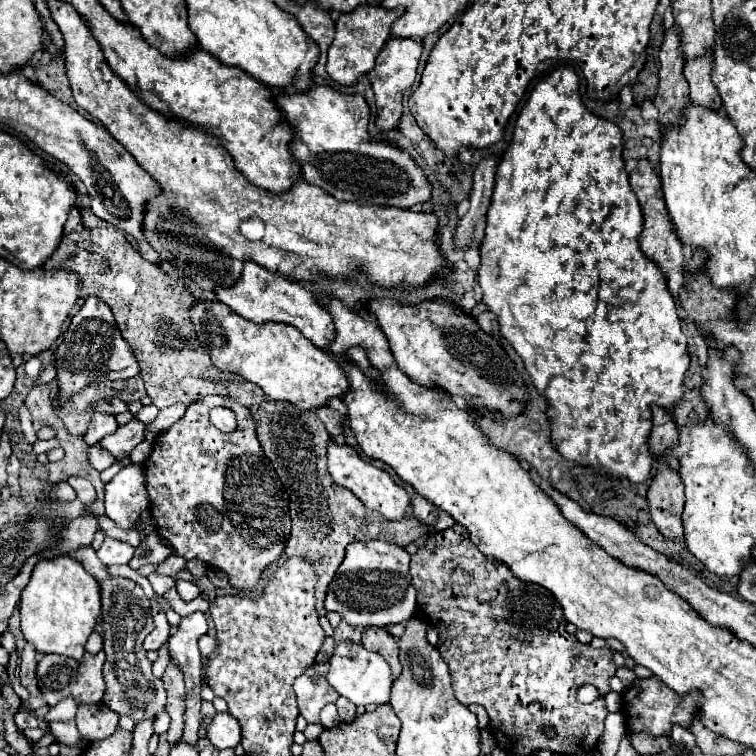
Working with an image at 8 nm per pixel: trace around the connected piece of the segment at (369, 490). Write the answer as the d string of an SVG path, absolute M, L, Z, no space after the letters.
M334 440L328 444L328 472L338 486L352 490L366 508L384 514L388 520L400 520L406 514L406 510L410 508L408 492L402 486L398 486L386 470L380 470L380 468L364 462L358 456L358 452L348 444L336 444Z

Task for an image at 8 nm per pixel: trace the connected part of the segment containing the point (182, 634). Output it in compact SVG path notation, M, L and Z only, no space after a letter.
M194 612L194 614L188 614L188 616L184 616L184 618L180 620L180 624L178 624L178 632L170 636L170 644L168 644L168 648L170 648L174 660L176 660L176 664L180 666L184 676L186 687L186 708L184 713L185 726L183 740L186 742L192 742L192 744L198 742L198 730L202 722L200 714L202 704L200 688L202 688L202 684L204 684L204 682L202 682L202 668L204 668L204 662L202 662L202 654L200 654L200 650L198 650L198 638L204 636L206 632L208 632L208 620L206 620L206 616L204 616L202 612Z

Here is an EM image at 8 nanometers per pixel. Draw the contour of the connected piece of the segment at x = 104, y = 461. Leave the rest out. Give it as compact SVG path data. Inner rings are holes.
M94 444L94 448L90 446L90 450L88 450L88 462L90 462L92 468L96 468L98 472L102 472L102 470L110 468L116 462L116 458L110 452L106 454L104 448L100 448L100 444Z

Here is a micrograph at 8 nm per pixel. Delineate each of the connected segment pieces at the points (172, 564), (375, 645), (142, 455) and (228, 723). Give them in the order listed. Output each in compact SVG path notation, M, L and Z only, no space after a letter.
M173 554L168 558L168 560L166 560L166 562L162 562L162 564L160 564L158 572L160 572L160 574L166 574L166 576L176 578L176 572L184 570L184 564L186 564L186 560L184 560L182 556L176 556L176 554Z
M366 628L364 634L362 634L362 646L370 652L380 654L390 664L390 670L392 670L394 678L400 674L402 666L400 666L400 660L398 660L398 640L392 638L386 630Z
M144 440L142 444L138 444L138 446L132 450L130 460L132 460L132 462L136 462L136 464L144 464L144 462L146 462L146 456L150 454L150 448L152 448L152 444Z
M228 712L216 714L208 724L208 740L218 748L236 748L240 744L240 724Z

